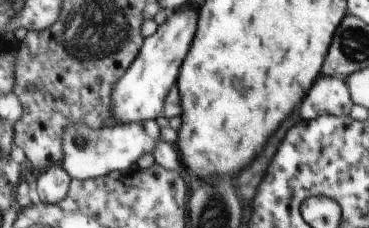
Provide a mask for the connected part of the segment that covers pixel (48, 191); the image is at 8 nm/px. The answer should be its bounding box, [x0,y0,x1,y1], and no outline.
[34,166,71,205]

